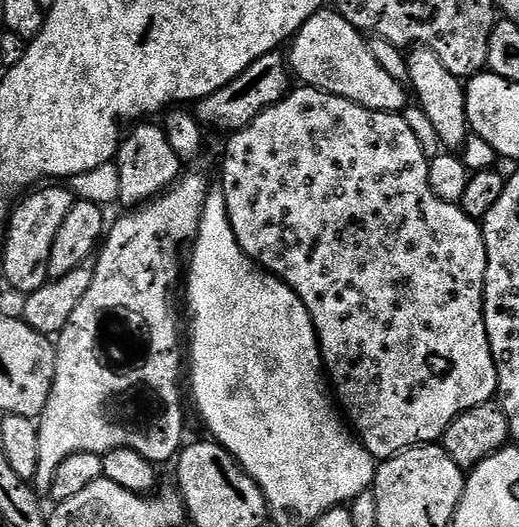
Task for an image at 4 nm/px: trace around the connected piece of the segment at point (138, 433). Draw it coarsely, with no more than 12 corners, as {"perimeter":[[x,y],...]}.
{"perimeter":[[211,183],[112,220],[56,336],[39,469],[183,446],[169,290]]}

